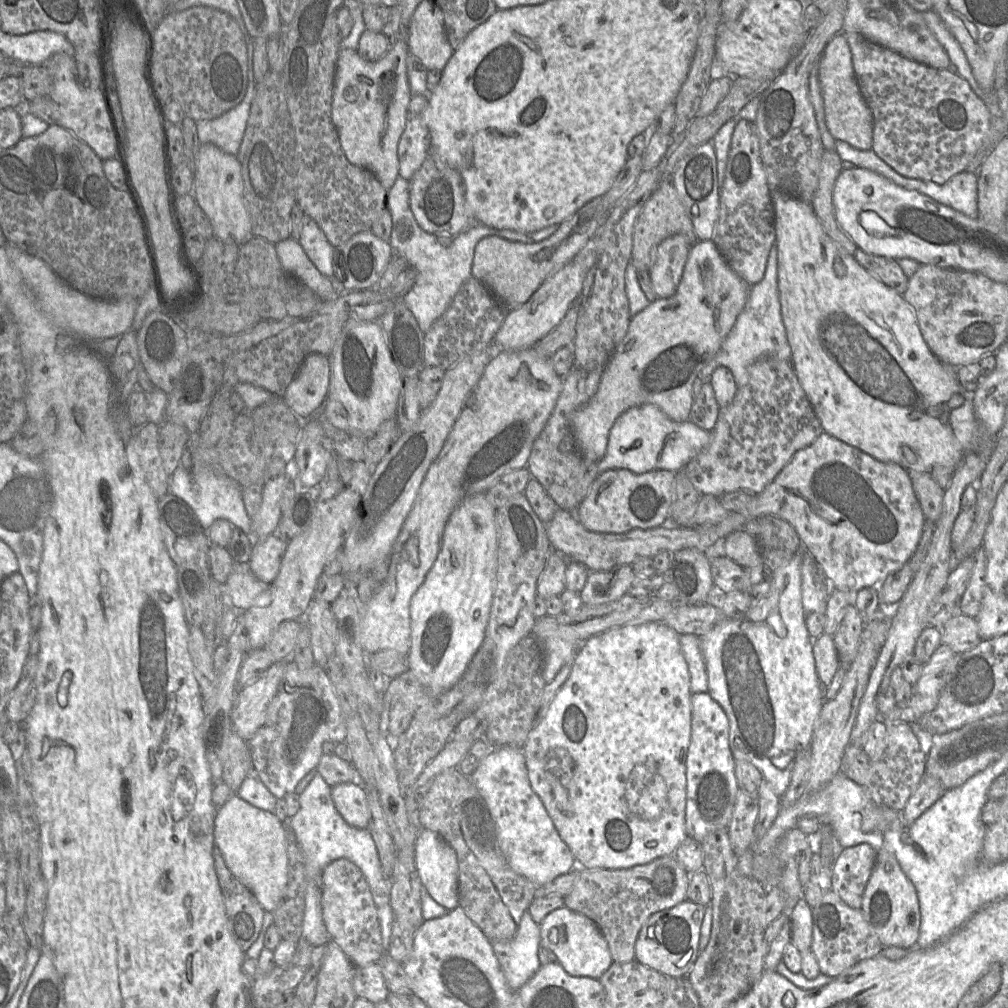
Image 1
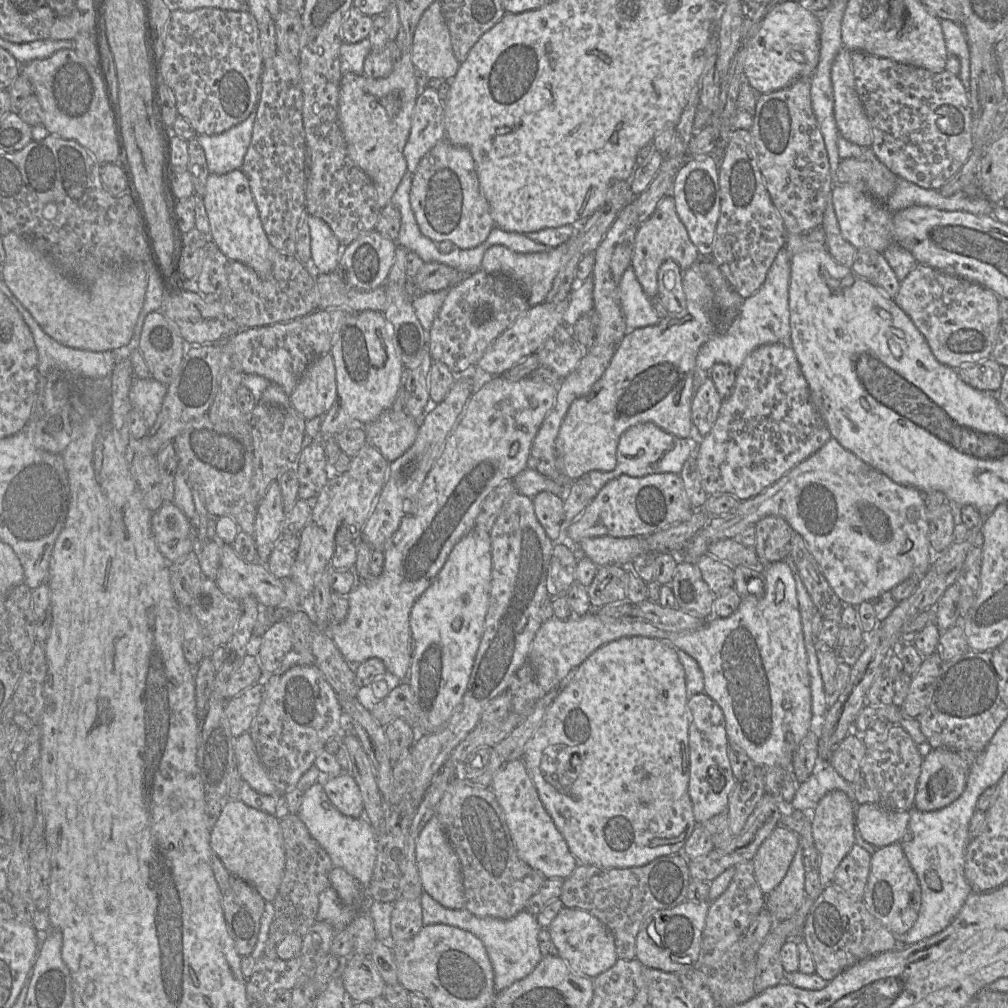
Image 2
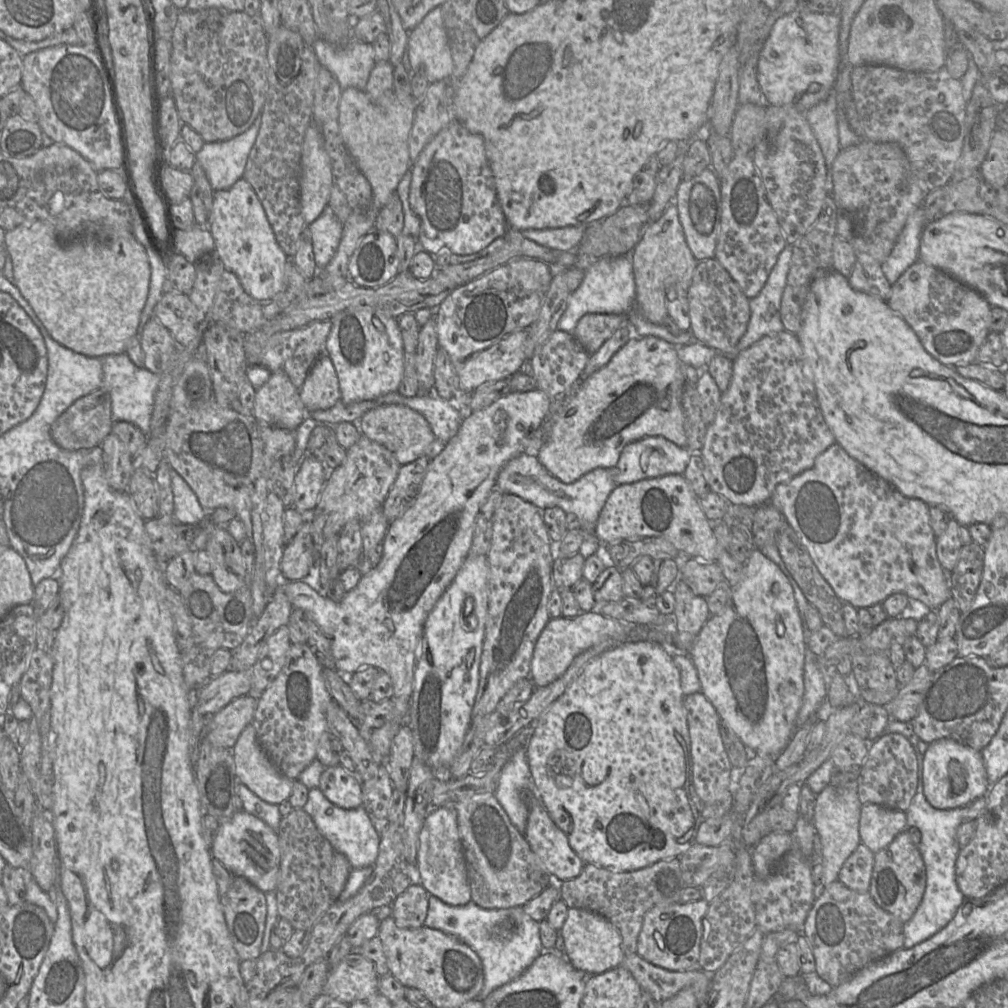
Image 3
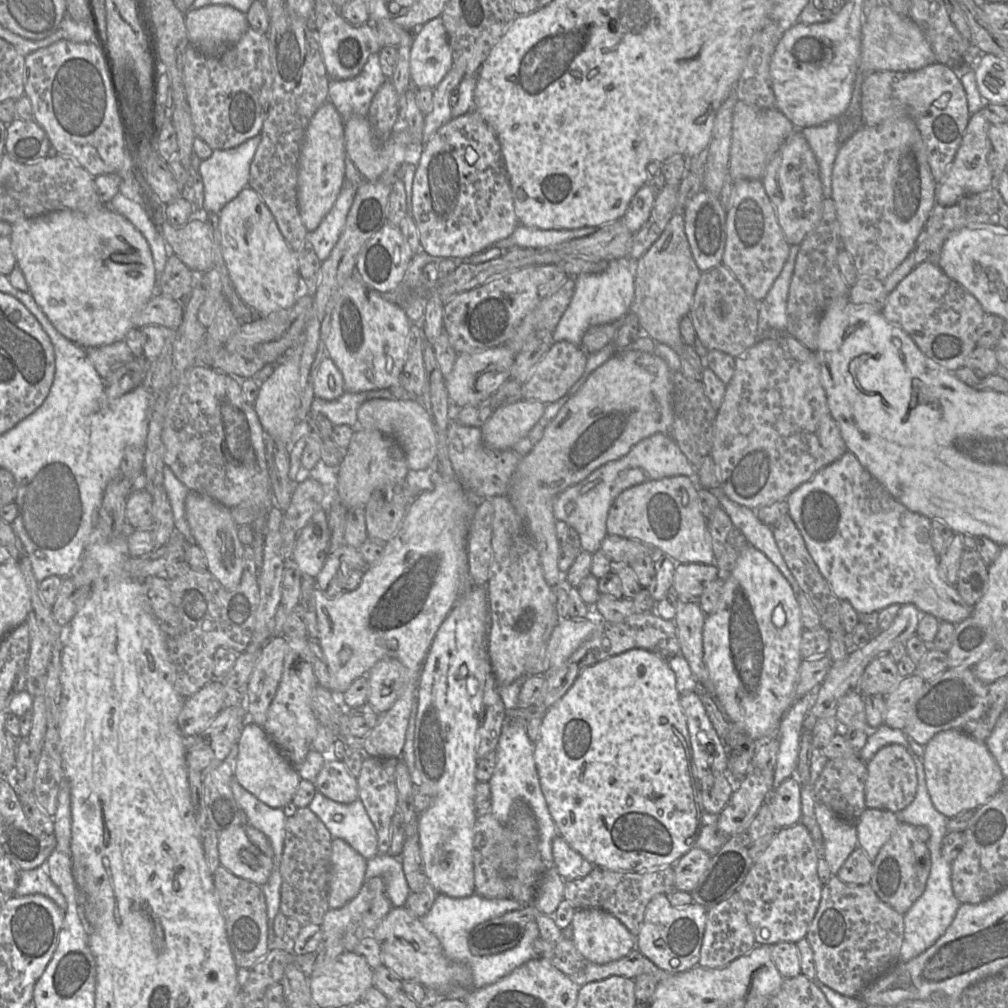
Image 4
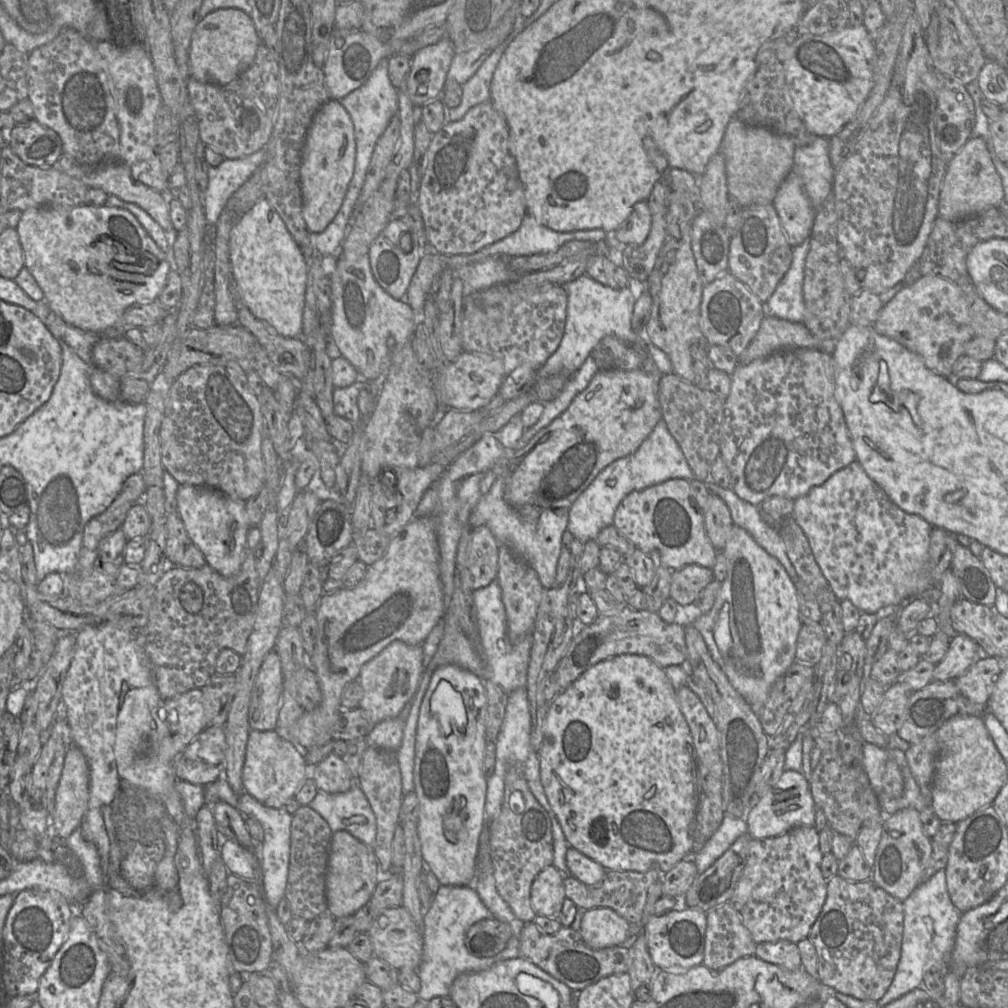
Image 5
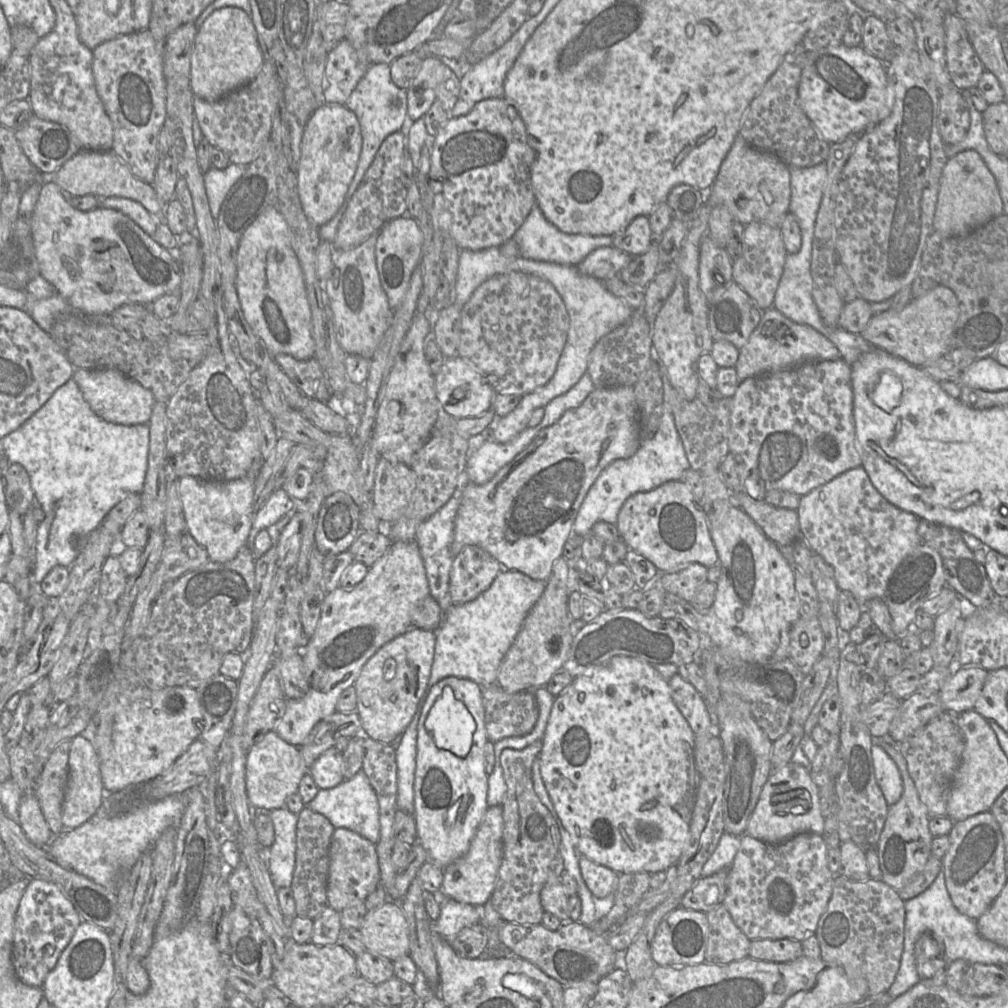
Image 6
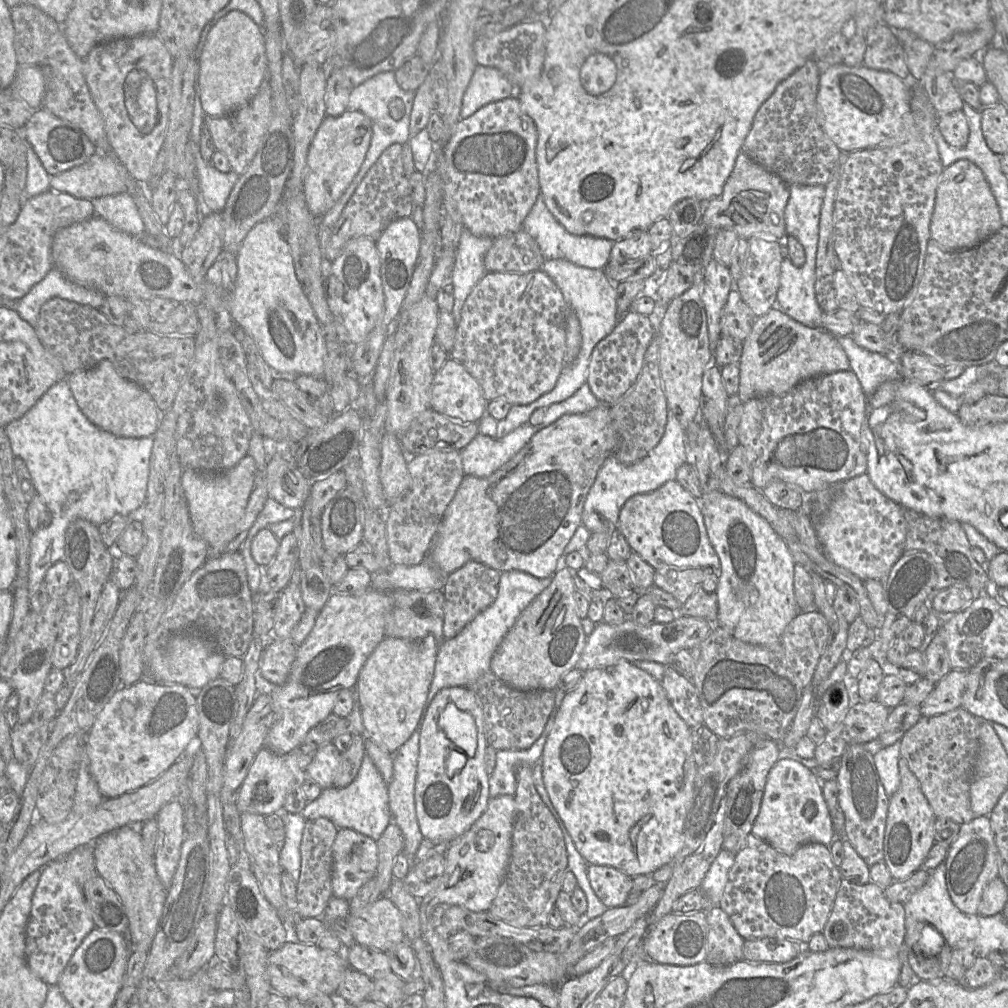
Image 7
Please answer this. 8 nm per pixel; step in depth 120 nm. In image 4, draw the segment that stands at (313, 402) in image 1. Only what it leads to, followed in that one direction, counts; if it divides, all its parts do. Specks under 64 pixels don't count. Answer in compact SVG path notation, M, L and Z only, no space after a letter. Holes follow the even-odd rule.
M329 357L322 359L314 378L313 389L316 398L328 401L338 399L345 392L343 375Z

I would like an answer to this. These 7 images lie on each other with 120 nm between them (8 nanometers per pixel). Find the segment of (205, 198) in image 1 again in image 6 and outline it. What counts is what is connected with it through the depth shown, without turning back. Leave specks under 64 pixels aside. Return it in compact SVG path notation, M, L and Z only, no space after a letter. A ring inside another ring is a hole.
M271 206L264 210L242 234L237 251L235 286L247 323L272 356L284 353L297 360L308 360L314 357L312 314L304 277L292 248L290 229L277 206Z

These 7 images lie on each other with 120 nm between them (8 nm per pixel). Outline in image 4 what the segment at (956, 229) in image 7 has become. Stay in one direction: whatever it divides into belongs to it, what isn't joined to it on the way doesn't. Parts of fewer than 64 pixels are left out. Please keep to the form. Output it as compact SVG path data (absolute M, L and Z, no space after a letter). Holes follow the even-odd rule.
M984 108L970 115L962 143L936 188L936 202L942 206L951 206L965 195L987 190L995 185L995 177L988 164L990 151L989 127Z

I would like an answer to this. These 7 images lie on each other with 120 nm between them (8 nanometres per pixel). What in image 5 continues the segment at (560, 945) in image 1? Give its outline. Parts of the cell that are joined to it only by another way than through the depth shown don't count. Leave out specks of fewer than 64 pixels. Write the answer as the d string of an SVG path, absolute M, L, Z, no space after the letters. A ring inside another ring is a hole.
M611 908L588 909L579 932L593 949L628 944L633 939L632 925Z

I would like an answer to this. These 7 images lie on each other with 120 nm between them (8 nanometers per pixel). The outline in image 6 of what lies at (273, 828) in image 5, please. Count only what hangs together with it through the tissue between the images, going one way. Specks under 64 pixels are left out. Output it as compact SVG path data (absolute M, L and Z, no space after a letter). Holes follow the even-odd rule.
M287 808L258 810L267 813L274 825L275 838L270 847L259 848L276 889L290 887L295 869L298 815Z

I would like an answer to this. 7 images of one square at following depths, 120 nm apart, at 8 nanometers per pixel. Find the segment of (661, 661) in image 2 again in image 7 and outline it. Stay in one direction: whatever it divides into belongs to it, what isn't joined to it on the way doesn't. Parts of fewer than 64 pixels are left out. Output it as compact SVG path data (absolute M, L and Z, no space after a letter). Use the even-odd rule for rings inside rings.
M619 660L615 666L585 671L578 685L566 692L544 745L541 763L544 784L552 804L562 818L576 849L589 865L611 866L630 877L652 875L662 866L672 865L682 847L684 823L693 799L698 767L693 756L691 728L673 708L662 684L649 673L627 660Z

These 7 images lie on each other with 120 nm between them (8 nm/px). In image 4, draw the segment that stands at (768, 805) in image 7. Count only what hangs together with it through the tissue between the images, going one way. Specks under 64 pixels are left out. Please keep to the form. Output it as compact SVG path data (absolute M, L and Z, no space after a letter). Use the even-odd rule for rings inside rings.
M796 777L776 785L767 802L777 829L797 824L801 820L801 784Z

